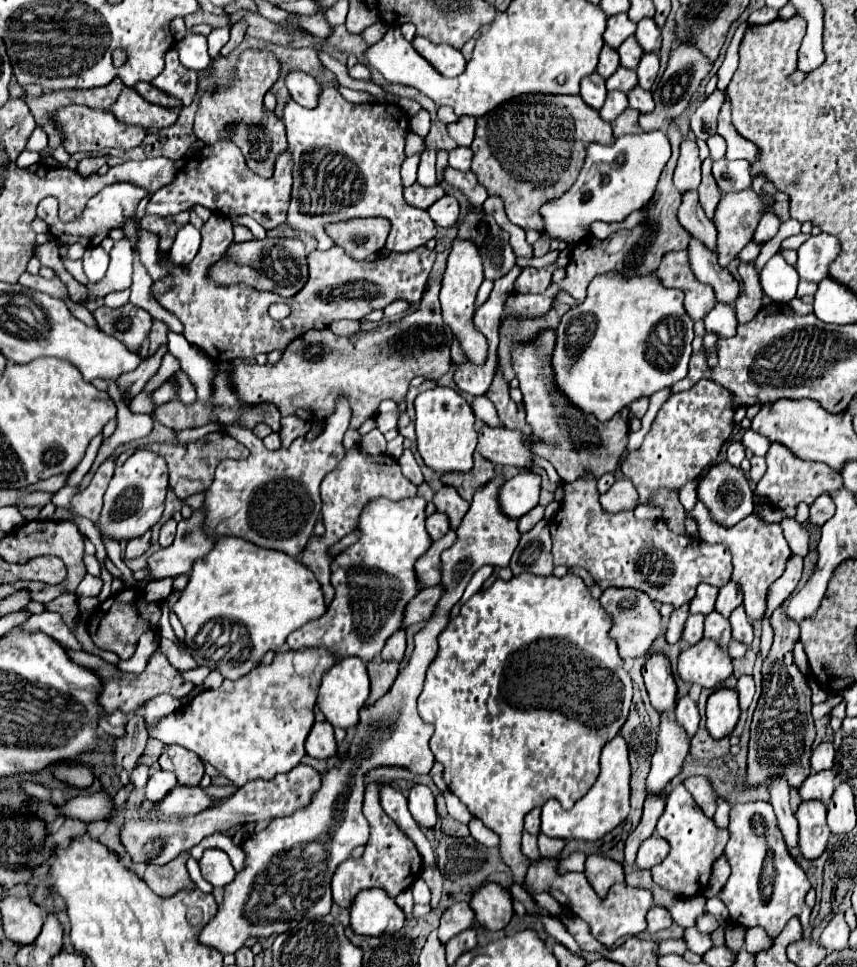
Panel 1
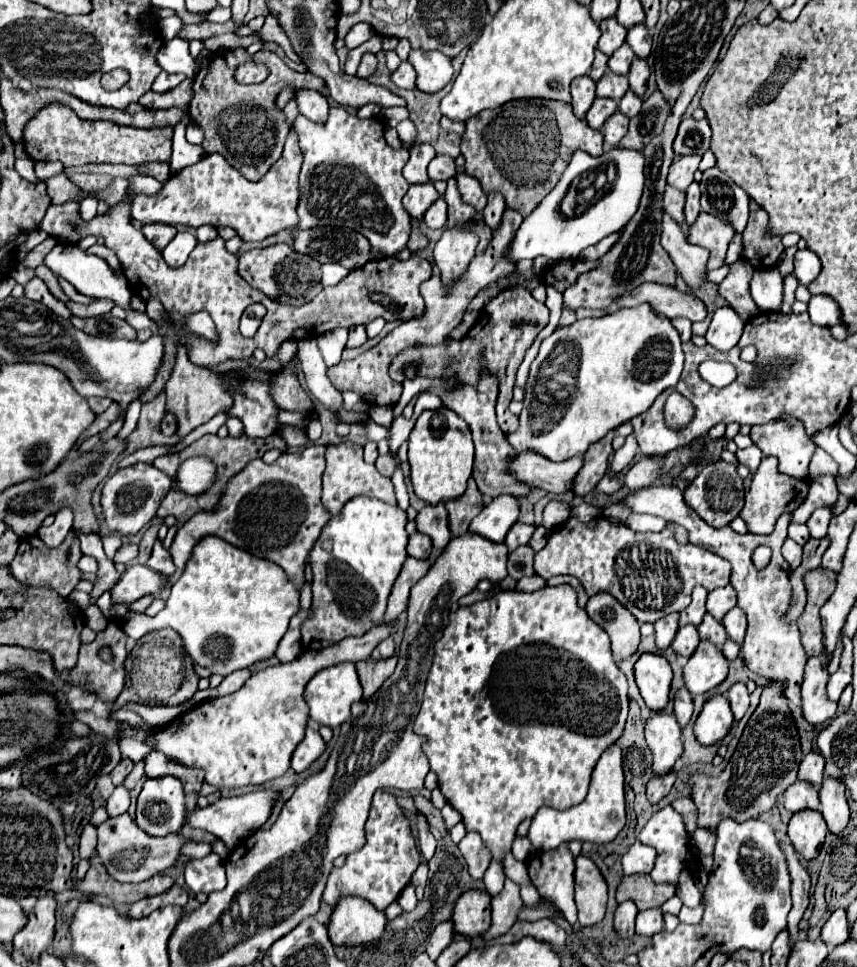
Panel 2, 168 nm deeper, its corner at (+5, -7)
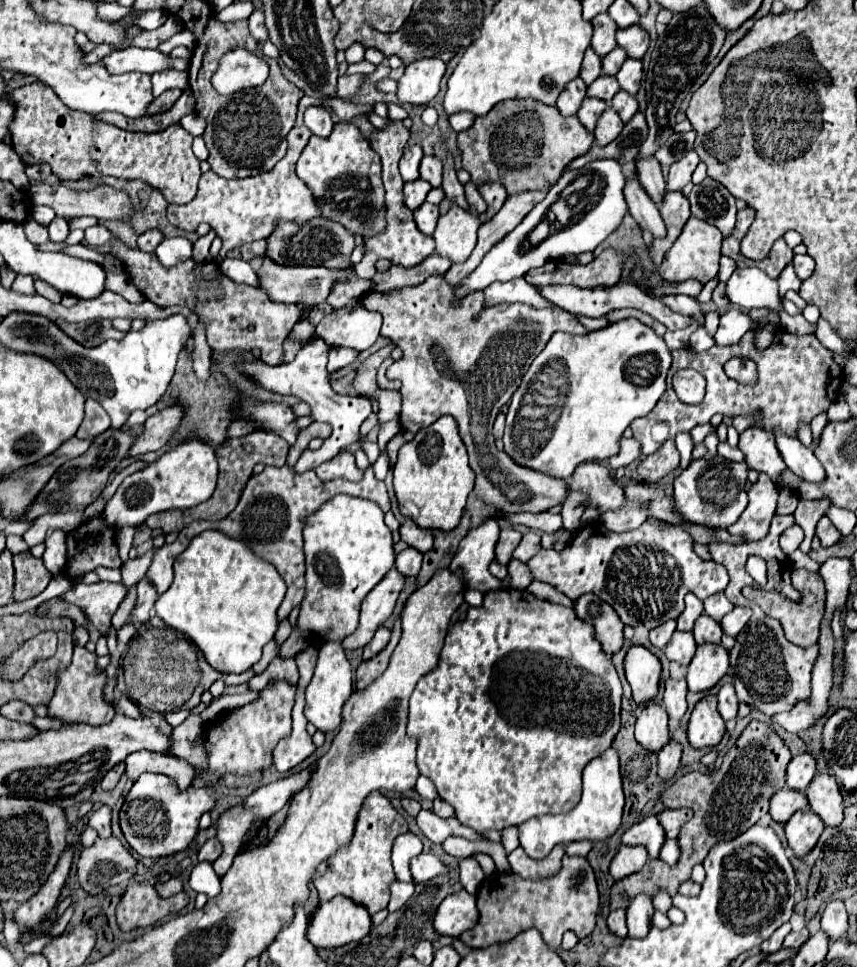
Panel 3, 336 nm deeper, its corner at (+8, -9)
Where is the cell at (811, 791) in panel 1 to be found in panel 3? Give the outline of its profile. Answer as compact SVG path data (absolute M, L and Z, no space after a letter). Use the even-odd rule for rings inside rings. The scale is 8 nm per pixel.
M782 788L774 798L770 800L770 816L776 822L786 822L796 810L810 810L808 798L804 792Z

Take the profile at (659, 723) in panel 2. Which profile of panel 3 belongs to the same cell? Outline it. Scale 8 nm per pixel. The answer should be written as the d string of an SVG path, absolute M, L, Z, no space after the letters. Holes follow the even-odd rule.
M648 702L636 714L636 740L652 754L662 750L670 742L668 714L664 706Z

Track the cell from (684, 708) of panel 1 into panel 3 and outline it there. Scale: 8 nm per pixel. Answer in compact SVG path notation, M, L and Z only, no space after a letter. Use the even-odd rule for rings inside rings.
M668 678L666 680L666 686L664 686L664 706L666 706L670 718L682 720L682 716L686 714L686 710L688 710L686 692L688 690L686 690L686 680L684 678L680 678L680 680Z

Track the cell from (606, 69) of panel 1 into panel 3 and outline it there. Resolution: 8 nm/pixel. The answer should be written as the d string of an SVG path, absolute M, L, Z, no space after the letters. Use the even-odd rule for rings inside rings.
M588 48L586 54L584 54L580 78L582 78L586 84L592 84L600 74L602 74L602 62L600 62L600 56L598 56L592 48Z

